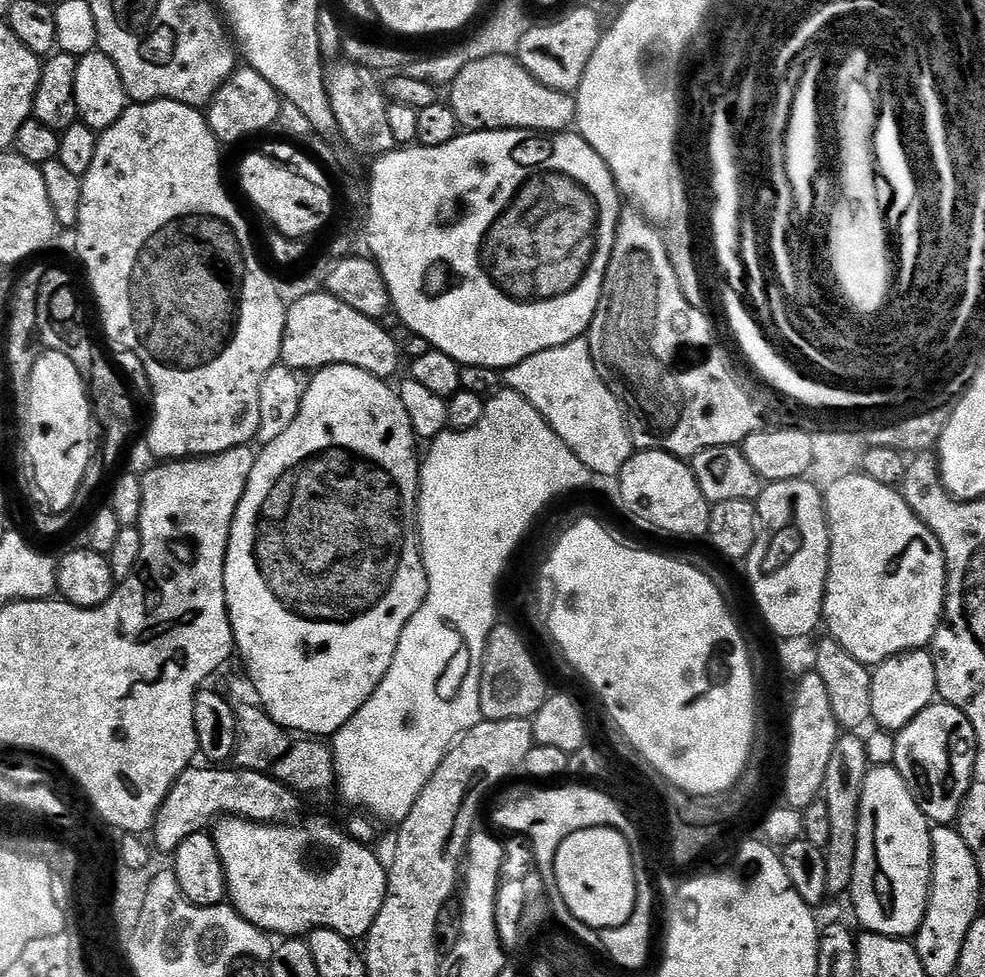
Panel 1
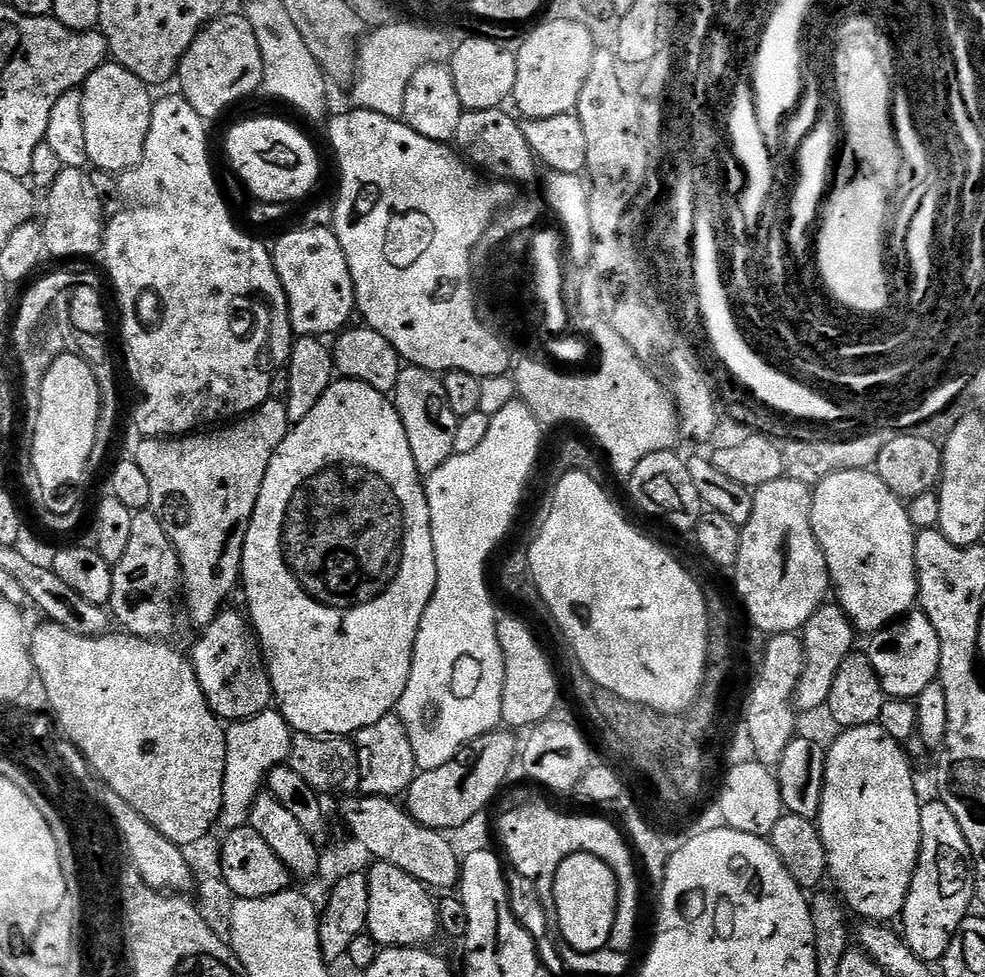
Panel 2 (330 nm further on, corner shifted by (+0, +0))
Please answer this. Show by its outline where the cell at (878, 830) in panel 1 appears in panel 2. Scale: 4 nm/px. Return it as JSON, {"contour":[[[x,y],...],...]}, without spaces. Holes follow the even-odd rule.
{"contour":[[[879,723],[858,726],[857,728],[845,728],[839,733],[841,736],[826,748],[824,758],[824,789],[822,790],[822,806],[818,817],[818,827],[820,837],[826,846],[828,855],[828,870],[830,880],[836,883],[835,891],[842,897],[843,903],[849,909],[851,907],[858,915],[864,916],[868,922],[892,922],[892,919],[899,917],[904,911],[904,903],[908,897],[908,891],[912,885],[912,876],[916,873],[916,863],[920,857],[920,806],[922,797],[916,793],[916,780],[912,777],[912,768],[908,765],[908,756],[903,752],[901,741],[886,734],[886,730],[881,728]]]}

